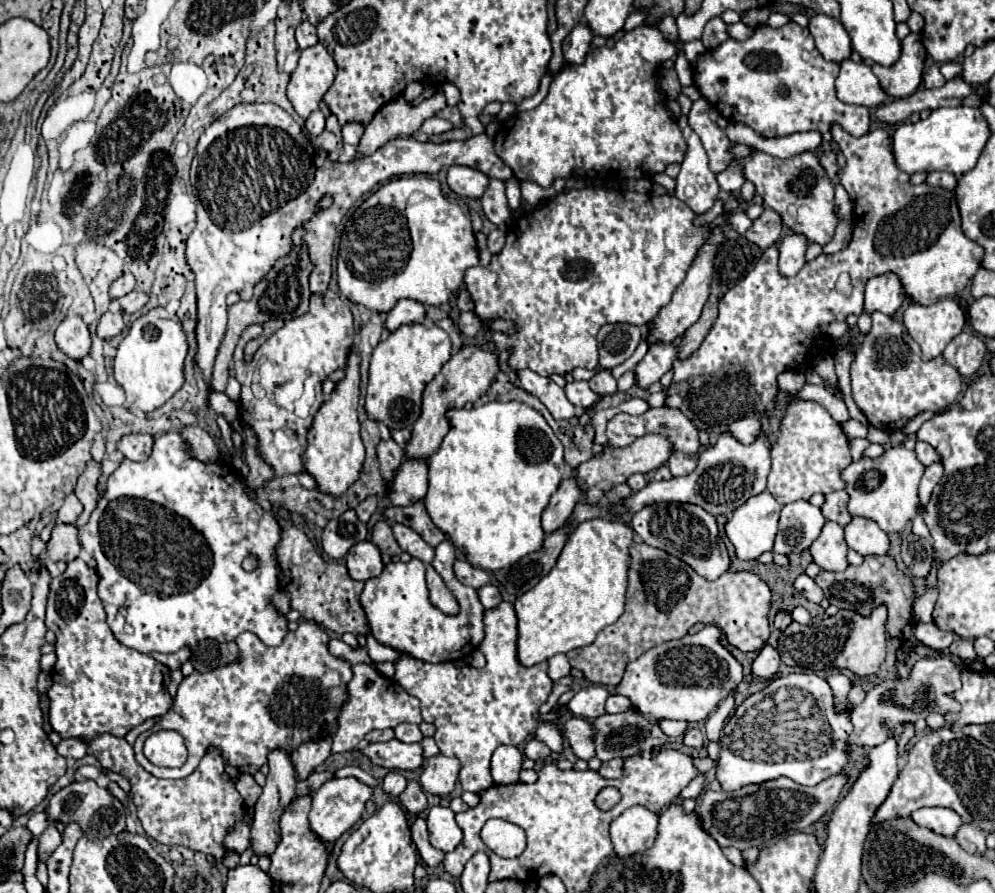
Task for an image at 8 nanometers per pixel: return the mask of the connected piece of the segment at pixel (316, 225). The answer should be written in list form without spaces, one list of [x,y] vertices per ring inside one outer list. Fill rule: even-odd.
[[[238,104],[230,108],[226,114],[222,114],[216,122],[212,122],[198,140],[196,156],[190,168],[190,182],[194,186],[198,222],[186,246],[186,260],[190,270],[196,276],[196,296],[198,296],[196,364],[198,368],[204,370],[206,384],[210,380],[216,350],[222,342],[222,316],[224,316],[226,296],[230,292],[238,292],[242,300],[250,300],[254,286],[260,280],[264,280],[264,276],[272,270],[272,264],[276,264],[280,256],[288,256],[294,250],[292,234],[296,228],[304,228],[302,248],[314,266],[308,276],[310,292],[322,296],[328,290],[328,284],[332,278],[330,264],[335,252],[336,226],[340,224],[344,214],[350,210],[350,206],[360,196],[370,192],[376,184],[392,176],[436,174],[440,168],[454,166],[454,164],[476,168],[486,176],[498,178],[498,180],[508,180],[512,176],[512,170],[504,166],[502,160],[494,154],[492,138],[488,134],[472,136],[464,142],[444,142],[444,144],[432,144],[432,142],[422,144],[412,136],[394,138],[394,140],[388,140],[370,156],[356,158],[352,162],[332,162],[328,158],[328,152],[320,148],[316,150],[306,138],[304,130],[294,122],[294,118],[282,108],[278,108],[276,104]],[[324,196],[332,198],[332,206],[320,208],[320,200]]]

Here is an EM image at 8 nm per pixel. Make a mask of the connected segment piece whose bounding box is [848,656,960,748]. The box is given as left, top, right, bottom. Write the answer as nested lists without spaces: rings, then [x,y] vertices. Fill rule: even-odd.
[[[948,656],[940,660],[920,660],[914,664],[908,680],[886,680],[874,686],[864,702],[856,708],[850,708],[850,720],[854,724],[852,736],[848,736],[848,746],[878,746],[888,736],[898,736],[902,732],[902,722],[916,722],[918,718],[926,718],[930,712],[958,712],[960,704],[954,702],[948,694],[960,688],[960,668]]]

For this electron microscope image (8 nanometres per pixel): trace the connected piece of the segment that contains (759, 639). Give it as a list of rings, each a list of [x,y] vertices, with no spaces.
[[[634,542],[630,556],[632,564],[628,570],[624,614],[618,622],[600,630],[590,646],[566,654],[572,668],[578,668],[586,680],[602,686],[620,684],[628,662],[636,660],[652,646],[686,636],[698,622],[718,626],[726,640],[742,652],[760,650],[770,638],[768,612],[772,594],[768,584],[754,572],[726,572],[718,580],[708,582],[682,560],[644,542]]]

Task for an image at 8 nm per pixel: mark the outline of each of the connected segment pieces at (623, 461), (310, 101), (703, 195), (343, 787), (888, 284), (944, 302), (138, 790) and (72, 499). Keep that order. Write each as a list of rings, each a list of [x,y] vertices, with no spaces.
[[[648,434],[648,436],[642,436],[640,440],[636,440],[634,444],[626,446],[626,448],[604,446],[604,452],[600,456],[594,456],[592,460],[588,460],[576,468],[576,478],[582,486],[582,492],[588,498],[588,502],[598,502],[606,494],[606,490],[610,490],[616,484],[626,482],[632,474],[636,474],[636,472],[648,474],[648,472],[664,466],[672,452],[674,452],[674,448],[666,436]]]
[[[322,44],[310,46],[300,52],[296,70],[288,82],[288,98],[294,110],[306,120],[310,112],[318,110],[324,92],[332,86],[336,76],[336,62]]]
[[[680,116],[678,126],[688,142],[688,150],[676,178],[674,196],[686,202],[696,214],[704,214],[714,206],[714,200],[720,192],[716,174],[708,168],[708,156],[700,144],[700,138],[690,130],[686,116]]]
[[[332,778],[330,782],[326,782],[312,798],[312,810],[310,810],[310,828],[316,834],[318,840],[322,840],[324,844],[332,844],[336,842],[346,830],[350,830],[362,816],[364,812],[364,804],[370,800],[372,796],[372,788],[358,782],[356,778]]]
[[[886,272],[884,276],[874,276],[866,284],[866,298],[864,298],[864,312],[884,312],[894,314],[906,302],[904,286],[900,284],[900,276],[894,272]]]
[[[942,298],[930,306],[910,302],[904,312],[904,324],[910,336],[920,344],[924,360],[932,360],[962,332],[966,316],[952,298]]]
[[[112,734],[94,738],[90,752],[98,758],[102,768],[128,778],[128,782],[132,784],[132,802],[136,804],[142,828],[150,838],[166,846],[186,846],[194,852],[204,852],[206,856],[222,860],[228,868],[238,866],[240,858],[224,858],[226,854],[222,848],[222,838],[226,836],[228,828],[232,828],[232,824],[242,818],[246,806],[238,790],[234,788],[232,778],[228,778],[228,774],[224,772],[222,756],[216,750],[210,750],[202,758],[200,768],[196,768],[184,780],[154,778],[136,762],[132,746],[124,738],[116,738]]]
[[[70,494],[64,500],[62,508],[58,510],[58,520],[60,522],[66,522],[66,524],[74,524],[80,514],[82,514],[82,504],[80,504],[80,500],[74,494]]]

